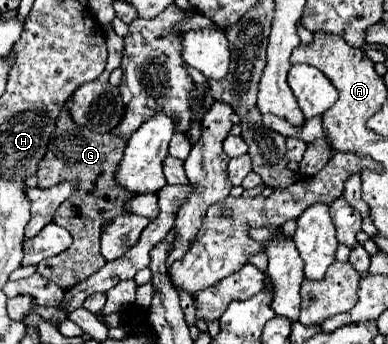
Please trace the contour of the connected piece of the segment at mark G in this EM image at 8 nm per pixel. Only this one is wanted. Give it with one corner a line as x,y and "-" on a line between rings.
69,108
61,110
63,114
55,120
53,138
47,144
47,152
43,160
37,164
37,188
51,188
59,182
77,182
77,190
57,208
53,222
61,224
73,236
73,244
69,250
47,258
37,264
37,272
49,280
53,280
61,290
73,288
77,282
89,278
97,268
105,266
105,258
99,254
101,228
115,216
125,216
129,210
127,202
135,196
133,192
121,188
115,182
115,172
123,158
127,140
115,134
97,134
89,128
77,128
73,122

